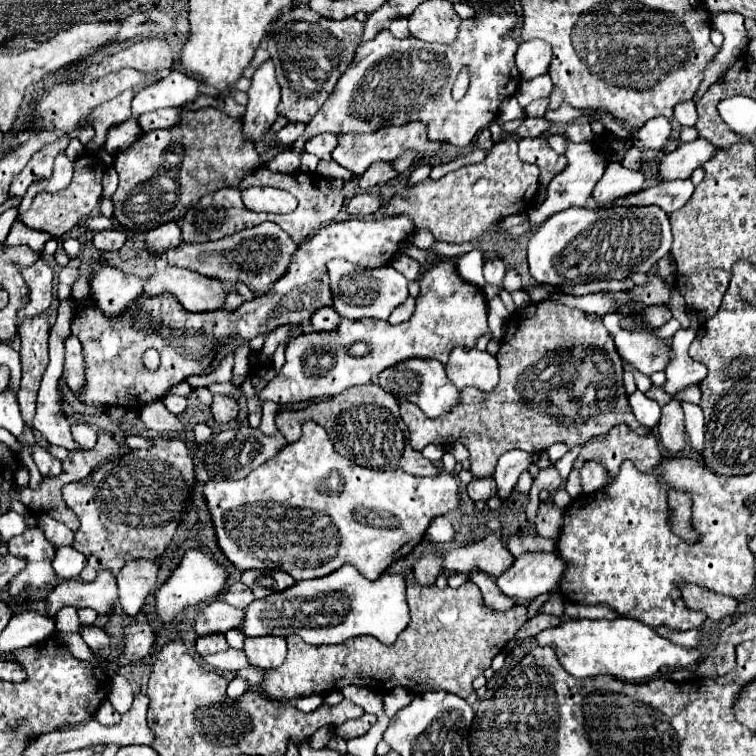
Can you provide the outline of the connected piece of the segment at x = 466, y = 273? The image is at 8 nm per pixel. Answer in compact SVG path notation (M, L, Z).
M469 251L469 253L461 255L461 257L457 257L455 265L457 265L459 275L465 281L469 281L469 283L479 287L481 285L481 265L483 265L483 261L485 259L483 259L481 251Z

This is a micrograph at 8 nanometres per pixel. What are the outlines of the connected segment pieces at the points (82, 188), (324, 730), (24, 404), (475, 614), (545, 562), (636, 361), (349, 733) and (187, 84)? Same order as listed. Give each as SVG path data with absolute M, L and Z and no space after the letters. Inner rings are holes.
M99 157L75 159L75 173L73 173L71 185L63 191L57 191L57 193L39 193L33 199L31 209L25 215L19 215L19 219L31 229L49 231L53 235L67 233L71 227L75 227L81 219L85 219L97 207L97 203L101 199L101 177L103 177L103 173L105 173L105 165Z
M324 726L319 728L312 736L309 738L310 745L315 749L325 748L330 737L332 731L328 726Z
M49 311L37 315L37 317L27 317L19 325L19 337L21 337L21 365L23 365L23 379L21 379L21 389L19 389L19 405L21 405L21 415L27 427L33 425L35 417L35 401L37 401L37 391L41 377L47 369L47 339L49 339Z
M403 559L389 567L389 571L397 571L397 569L405 571L406 600L410 611L410 621L407 629L397 637L395 645L383 647L375 637L369 637L369 635L351 637L349 641L343 641L337 645L309 645L297 635L287 635L287 647L289 647L287 661L281 667L265 673L263 681L259 683L259 689L263 691L263 695L273 701L289 701L297 697L315 695L315 693L329 693L333 689L343 689L347 685L375 689L375 679L377 679L377 693L387 693L387 683L389 683L389 691L395 687L405 687L413 693L419 689L419 677L421 677L421 693L447 691L447 693L467 699L475 691L473 679L477 675L483 675L483 671L491 665L493 657L505 649L505 645L517 633L517 629L527 621L527 607L515 605L511 611L497 613L485 607L481 591L473 581L467 581L465 585L457 589L447 587L445 591L441 591L435 585L419 587L413 581L413 573L409 573L407 563Z
M525 553L495 577L495 583L503 595L517 601L531 601L555 589L563 569L565 561L557 553Z
M611 315L603 317L603 325L613 335L617 353L623 357L623 361L627 361L643 375L663 371L671 359L669 345L657 339L653 341L653 337L647 337L641 331L627 331L619 323L621 323L621 317L611 317Z
M365 713L365 715L363 715L363 717L359 717L359 719L353 719L353 721L347 721L345 725L339 725L339 727L335 729L335 735L343 737L345 741L347 741L347 739L361 737L361 735L365 735L365 733L373 727L373 723L375 723L375 721L377 721L377 717L375 717L375 715Z
M171 71L167 77L161 81L141 89L133 97L133 117L137 119L139 115L147 111L155 111L159 107L181 107L189 101L195 101L199 97L203 81L189 77L181 71Z

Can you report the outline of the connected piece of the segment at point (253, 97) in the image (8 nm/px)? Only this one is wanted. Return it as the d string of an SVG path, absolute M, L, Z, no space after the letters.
M267 59L253 75L249 87L249 103L243 115L243 135L251 141L263 137L263 133L277 119L277 105L281 101L279 85L275 79L275 65Z

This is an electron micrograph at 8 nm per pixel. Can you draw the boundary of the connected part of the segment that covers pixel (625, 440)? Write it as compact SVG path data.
M621 423L621 425L613 427L607 435L601 435L601 437L589 439L589 441L583 445L579 457L577 457L575 463L573 463L573 471L571 471L569 479L565 481L565 489L567 489L567 493L569 493L571 497L581 495L579 469L583 467L585 461L599 461L599 463L603 463L603 465L607 467L607 471L609 471L609 479L613 479L613 477L617 475L617 471L619 471L619 465L621 465L625 459L633 461L635 467L637 467L639 471L647 471L647 469L653 469L653 467L661 461L661 457L663 457L663 455L661 455L661 447L659 447L657 435L655 435L653 431L649 431L647 435L639 435L639 433L635 433L633 429L629 429L629 425Z

